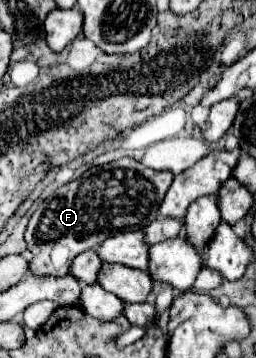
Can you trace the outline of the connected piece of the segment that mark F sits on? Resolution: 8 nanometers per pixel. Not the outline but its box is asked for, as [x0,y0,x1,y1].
[25,158,171,278]

